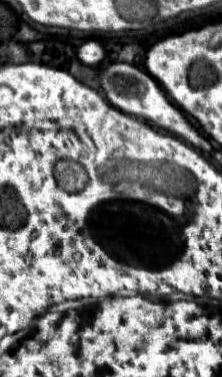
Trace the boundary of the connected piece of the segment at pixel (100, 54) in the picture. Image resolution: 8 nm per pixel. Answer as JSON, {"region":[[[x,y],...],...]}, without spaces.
{"region":[[[95,38],[83,41],[83,43],[75,49],[75,55],[77,55],[77,59],[79,59],[83,65],[89,65],[89,67],[95,67],[95,65],[99,65],[99,63],[105,59],[105,51],[103,51],[101,43],[95,41]]]}

